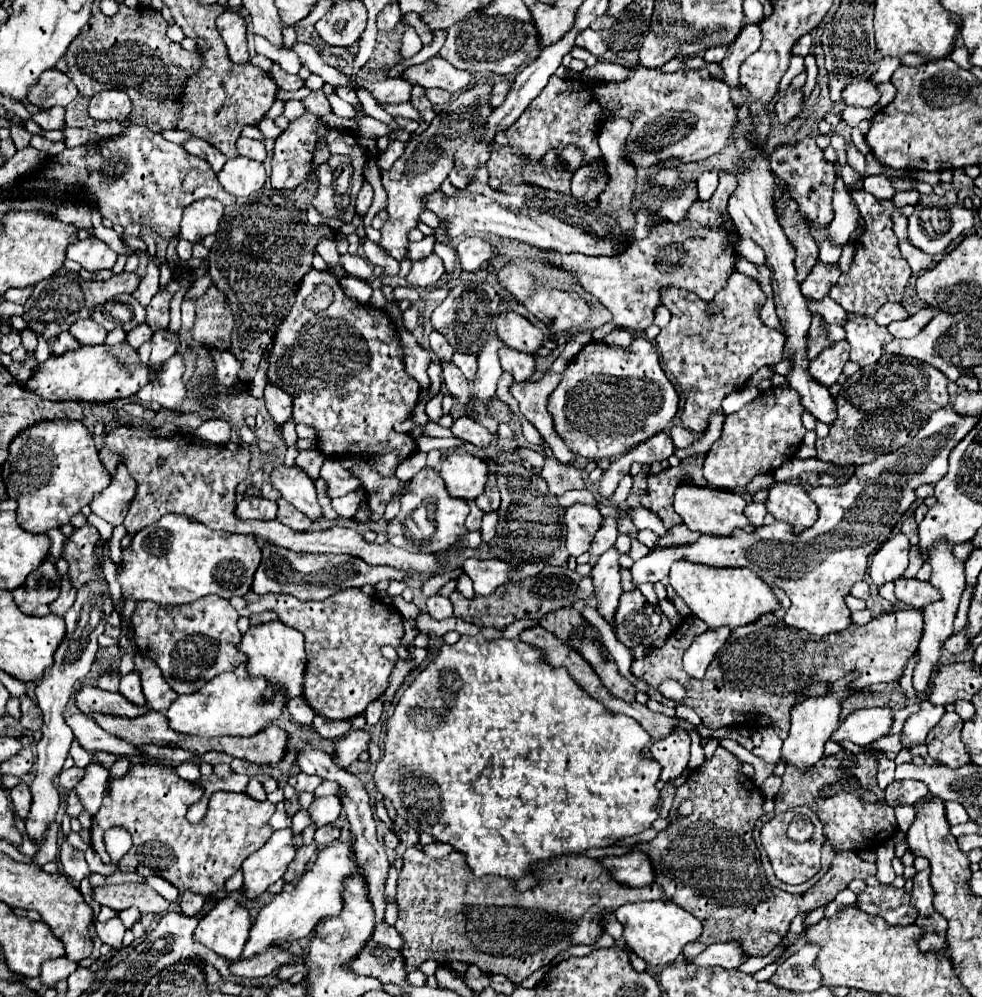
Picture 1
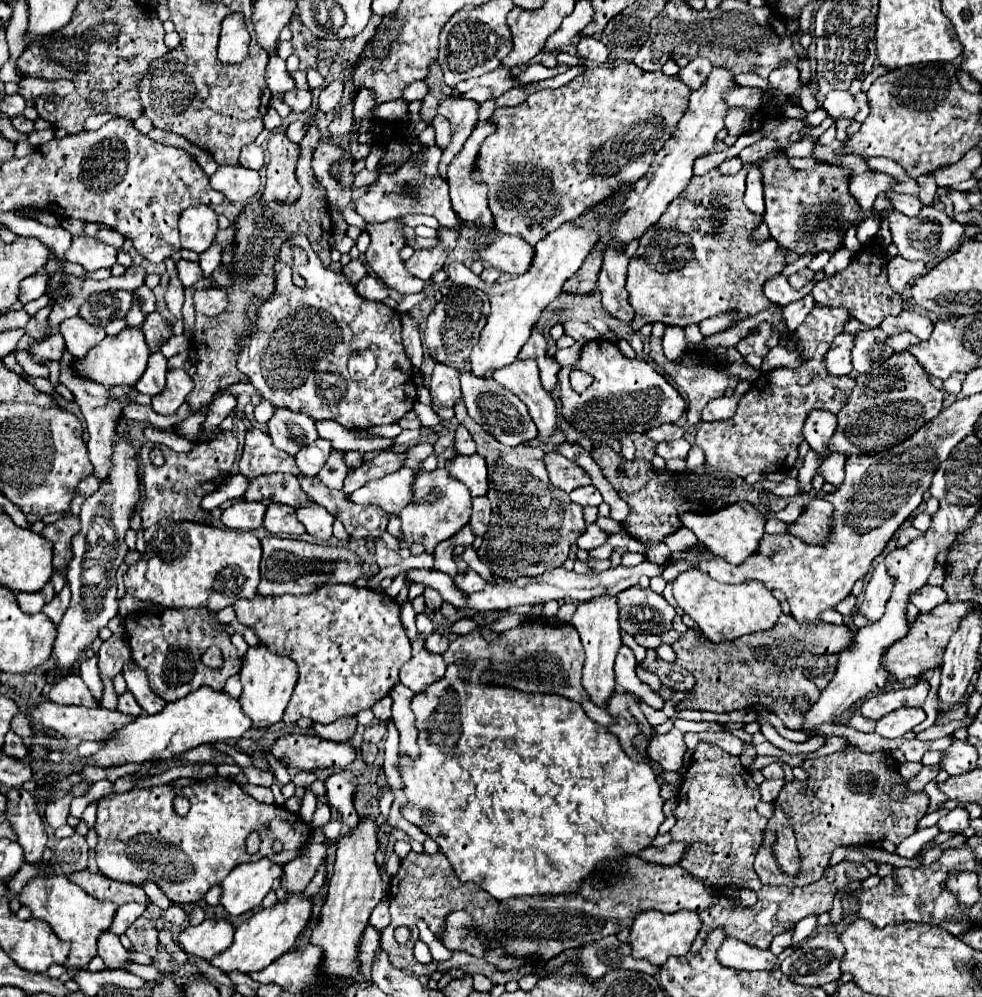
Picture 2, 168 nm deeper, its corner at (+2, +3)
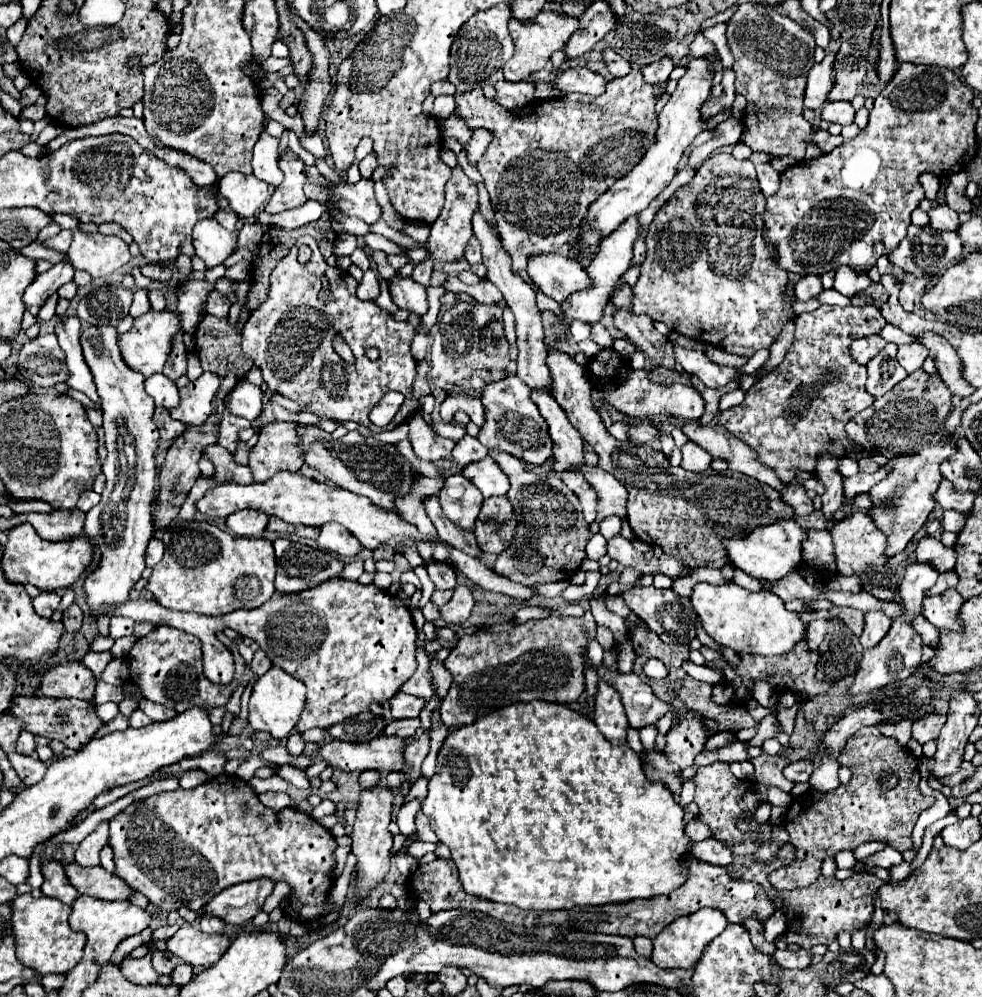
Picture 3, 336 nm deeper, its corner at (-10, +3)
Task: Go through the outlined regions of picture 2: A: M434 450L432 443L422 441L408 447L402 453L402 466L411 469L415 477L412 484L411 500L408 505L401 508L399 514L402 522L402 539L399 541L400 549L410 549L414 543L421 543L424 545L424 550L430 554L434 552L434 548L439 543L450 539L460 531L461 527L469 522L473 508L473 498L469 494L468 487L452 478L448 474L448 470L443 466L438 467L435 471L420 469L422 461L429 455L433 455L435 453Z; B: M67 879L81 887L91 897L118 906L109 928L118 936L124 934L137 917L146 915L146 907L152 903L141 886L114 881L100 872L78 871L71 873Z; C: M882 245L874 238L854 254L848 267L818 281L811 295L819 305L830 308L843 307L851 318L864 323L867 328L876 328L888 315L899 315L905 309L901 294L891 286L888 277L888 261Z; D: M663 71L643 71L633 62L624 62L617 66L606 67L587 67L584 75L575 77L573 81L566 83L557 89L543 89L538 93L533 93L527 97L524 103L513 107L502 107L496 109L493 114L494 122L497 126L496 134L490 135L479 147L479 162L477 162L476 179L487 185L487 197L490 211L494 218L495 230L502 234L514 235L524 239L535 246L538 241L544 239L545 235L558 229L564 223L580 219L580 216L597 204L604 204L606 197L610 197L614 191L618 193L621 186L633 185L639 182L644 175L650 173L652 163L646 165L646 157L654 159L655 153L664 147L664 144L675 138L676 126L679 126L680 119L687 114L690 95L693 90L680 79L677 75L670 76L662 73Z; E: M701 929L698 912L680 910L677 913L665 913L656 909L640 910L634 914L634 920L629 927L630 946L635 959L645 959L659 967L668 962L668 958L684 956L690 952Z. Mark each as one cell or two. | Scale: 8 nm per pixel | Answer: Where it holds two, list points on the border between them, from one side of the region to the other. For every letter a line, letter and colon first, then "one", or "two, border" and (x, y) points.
A: one
B: two, border (118, 906), (125, 902), (139, 902), (146, 906)
C: one
D: one
E: one

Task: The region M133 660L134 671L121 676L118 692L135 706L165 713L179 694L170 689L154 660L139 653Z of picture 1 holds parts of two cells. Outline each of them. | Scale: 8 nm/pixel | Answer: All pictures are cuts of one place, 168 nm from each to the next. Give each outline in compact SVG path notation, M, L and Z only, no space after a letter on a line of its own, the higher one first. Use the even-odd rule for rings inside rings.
M135 653L133 660L134 671L140 676L141 689L146 697L148 710L165 713L179 694L170 689L154 660L139 653Z
M133 671L127 676L121 676L118 692L135 706L147 707L146 697L141 689L140 676Z

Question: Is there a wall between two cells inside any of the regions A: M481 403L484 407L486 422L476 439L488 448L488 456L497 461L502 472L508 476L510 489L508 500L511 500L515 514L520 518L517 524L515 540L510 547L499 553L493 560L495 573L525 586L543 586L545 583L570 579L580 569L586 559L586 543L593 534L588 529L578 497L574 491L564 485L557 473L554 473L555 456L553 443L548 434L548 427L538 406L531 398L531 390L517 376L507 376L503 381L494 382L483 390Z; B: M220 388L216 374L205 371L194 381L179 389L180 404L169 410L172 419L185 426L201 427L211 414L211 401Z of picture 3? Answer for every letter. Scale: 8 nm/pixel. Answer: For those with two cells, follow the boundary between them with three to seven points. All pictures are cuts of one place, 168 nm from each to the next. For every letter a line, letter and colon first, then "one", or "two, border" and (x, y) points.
A: two, border (489, 450), (503, 450), (532, 465), (542, 465), (550, 458), (554, 458)
B: one

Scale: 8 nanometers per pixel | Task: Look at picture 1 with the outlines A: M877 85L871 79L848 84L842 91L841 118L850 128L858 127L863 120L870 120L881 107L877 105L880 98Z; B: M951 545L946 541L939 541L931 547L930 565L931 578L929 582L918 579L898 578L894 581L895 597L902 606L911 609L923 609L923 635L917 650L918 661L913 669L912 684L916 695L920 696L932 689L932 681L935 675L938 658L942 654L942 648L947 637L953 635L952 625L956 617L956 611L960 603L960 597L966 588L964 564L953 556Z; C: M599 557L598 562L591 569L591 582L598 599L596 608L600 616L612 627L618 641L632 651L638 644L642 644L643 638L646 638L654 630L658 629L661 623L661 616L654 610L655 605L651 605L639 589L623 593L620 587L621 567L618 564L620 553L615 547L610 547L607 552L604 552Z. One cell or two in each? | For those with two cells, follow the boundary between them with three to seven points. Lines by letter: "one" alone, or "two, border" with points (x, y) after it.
A: two, border (876, 105), (874, 104), (869, 107), (842, 106)
B: two, border (929, 581), (938, 591), (939, 598), (931, 601), (923, 608)
C: two, border (623, 593), (618, 599), (614, 615), (616, 633)

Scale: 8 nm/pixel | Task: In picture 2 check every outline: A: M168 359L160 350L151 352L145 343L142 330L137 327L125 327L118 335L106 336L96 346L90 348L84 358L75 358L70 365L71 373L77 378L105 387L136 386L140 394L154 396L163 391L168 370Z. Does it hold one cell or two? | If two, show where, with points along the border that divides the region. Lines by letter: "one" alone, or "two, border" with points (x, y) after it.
A: two, border (151, 352), (148, 356), (146, 367), (134, 383), (135, 385)

